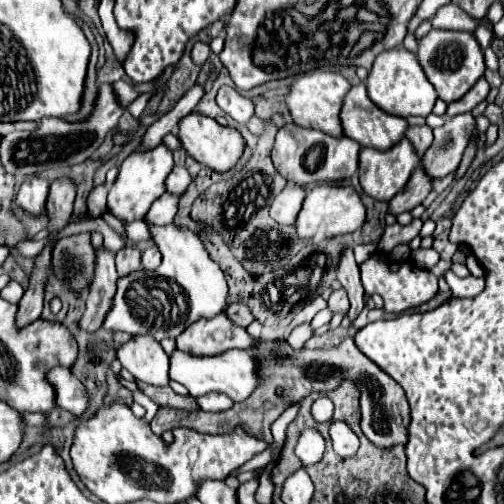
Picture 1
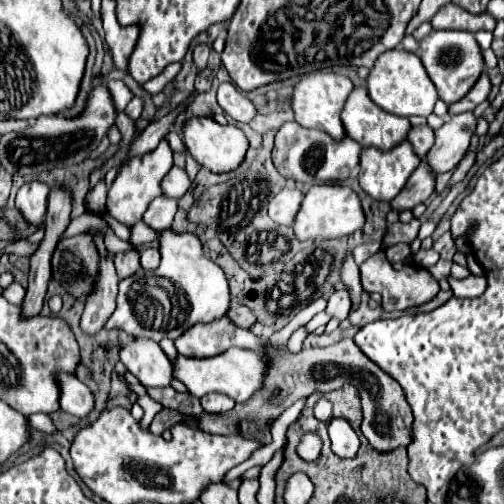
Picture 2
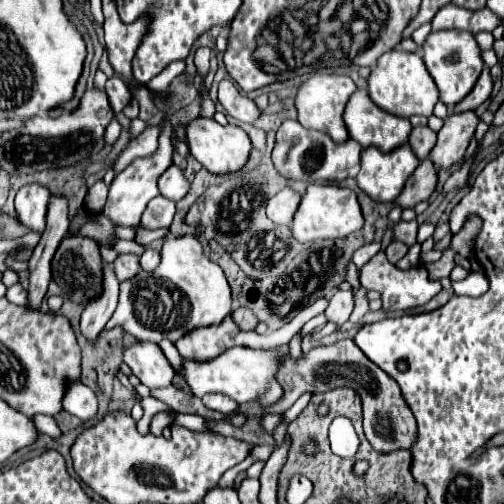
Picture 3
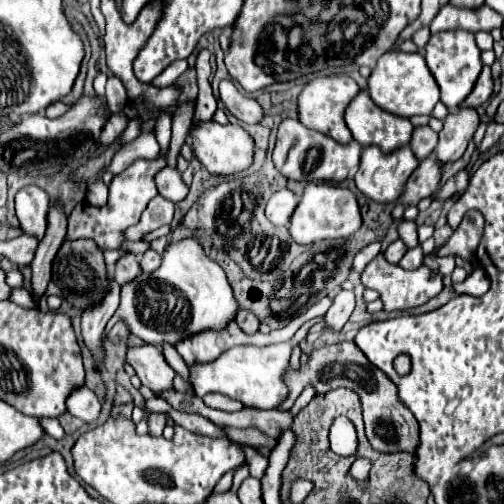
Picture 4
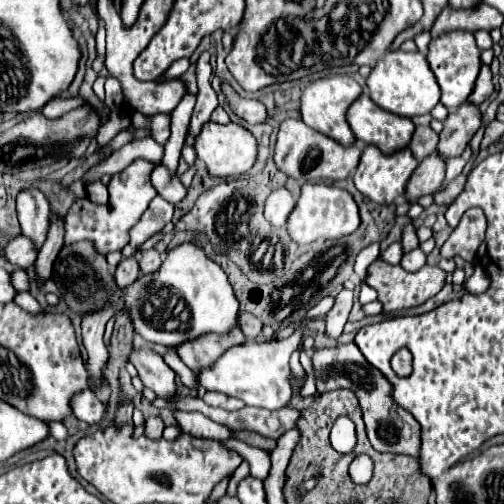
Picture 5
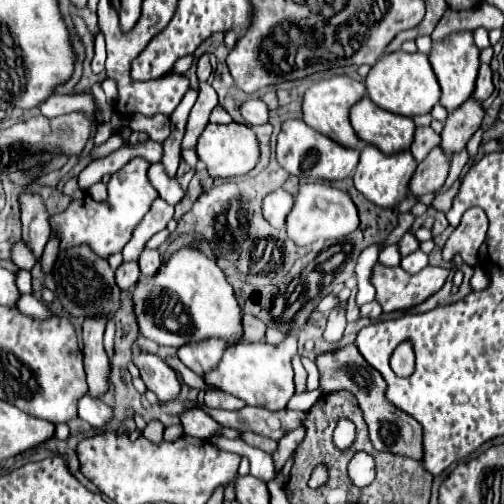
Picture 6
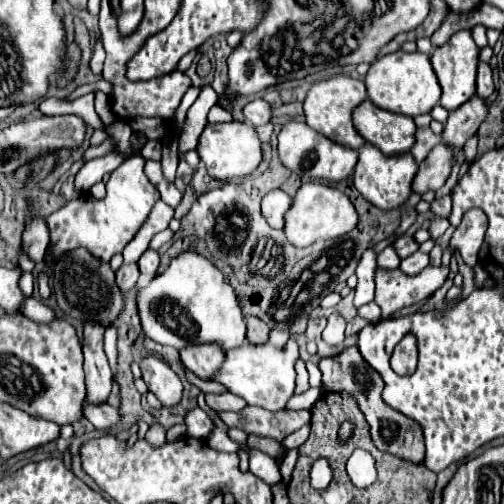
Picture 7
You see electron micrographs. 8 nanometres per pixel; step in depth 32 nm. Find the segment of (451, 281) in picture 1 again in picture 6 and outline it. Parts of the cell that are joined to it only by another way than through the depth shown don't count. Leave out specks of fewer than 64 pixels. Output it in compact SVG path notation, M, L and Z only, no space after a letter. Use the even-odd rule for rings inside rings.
M476 266L476 272L474 272L474 276L470 278L470 288L472 288L474 292L480 292L480 290L486 290L488 284L490 284L488 274L484 272L482 266Z

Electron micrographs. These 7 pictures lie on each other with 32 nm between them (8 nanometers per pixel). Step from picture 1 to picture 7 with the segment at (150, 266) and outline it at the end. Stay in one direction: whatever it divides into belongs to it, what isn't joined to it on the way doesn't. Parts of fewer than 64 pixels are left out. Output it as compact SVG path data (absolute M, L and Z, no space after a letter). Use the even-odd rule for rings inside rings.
M146 250L140 260L138 260L138 266L140 266L140 284L148 284L148 280L152 280L152 276L156 276L158 272L158 266L160 266L160 254L156 250Z

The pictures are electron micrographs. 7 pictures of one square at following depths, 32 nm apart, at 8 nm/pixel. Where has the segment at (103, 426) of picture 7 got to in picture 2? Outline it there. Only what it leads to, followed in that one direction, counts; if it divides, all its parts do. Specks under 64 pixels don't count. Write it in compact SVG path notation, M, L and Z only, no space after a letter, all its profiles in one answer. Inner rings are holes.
M56 372L56 382L60 388L60 408L84 418L92 410L92 392L88 386L84 386L74 374L68 372Z

